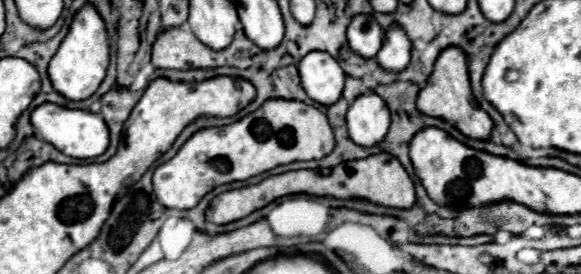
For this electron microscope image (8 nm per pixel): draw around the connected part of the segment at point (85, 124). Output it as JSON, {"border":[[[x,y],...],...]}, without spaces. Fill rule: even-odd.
{"border":[[[42,103],[30,113],[30,123],[42,135],[46,143],[52,143],[64,155],[70,155],[76,159],[98,157],[108,147],[108,127],[98,113],[90,113],[82,109],[68,109],[56,103]]]}

